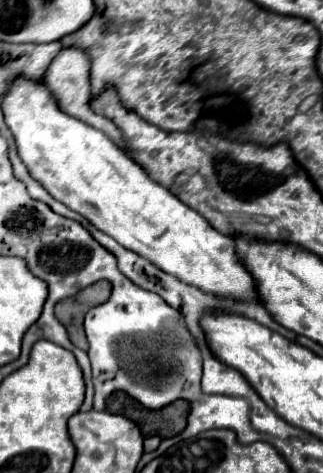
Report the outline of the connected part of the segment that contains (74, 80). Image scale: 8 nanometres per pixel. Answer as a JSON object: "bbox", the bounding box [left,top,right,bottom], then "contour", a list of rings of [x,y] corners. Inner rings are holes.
{"bbox":[44,49,128,153],"contour":[[[64,49],[60,51],[54,61],[50,63],[50,67],[44,73],[44,83],[48,83],[48,89],[52,93],[52,97],[56,99],[56,103],[60,105],[60,109],[64,109],[64,113],[70,113],[72,117],[84,121],[86,125],[94,125],[94,129],[100,129],[102,133],[108,133],[108,137],[112,137],[112,141],[118,141],[118,147],[128,153],[128,147],[124,145],[124,137],[120,137],[120,129],[116,129],[116,125],[112,121],[108,121],[102,115],[96,115],[90,109],[90,73],[88,73],[88,55],[82,49]]]}

